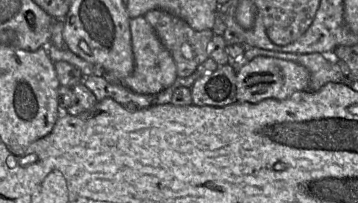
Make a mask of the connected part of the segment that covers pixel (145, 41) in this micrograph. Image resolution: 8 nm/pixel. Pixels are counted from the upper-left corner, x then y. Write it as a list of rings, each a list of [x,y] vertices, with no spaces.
[[[143,16],[131,18],[130,32],[134,57],[133,72],[127,77],[119,77],[99,68],[102,71],[102,77],[108,82],[121,84],[137,94],[156,94],[170,87],[178,77],[176,64],[170,52],[160,42],[152,26]]]

